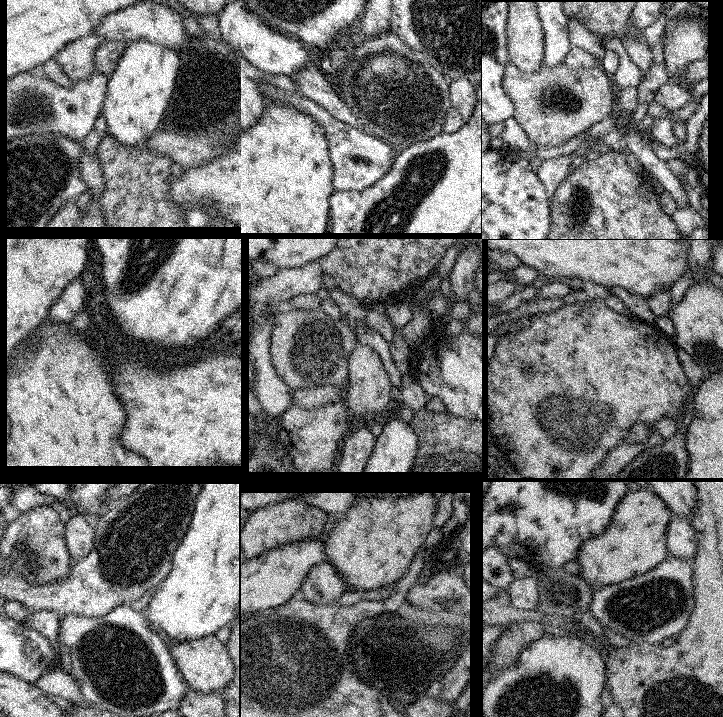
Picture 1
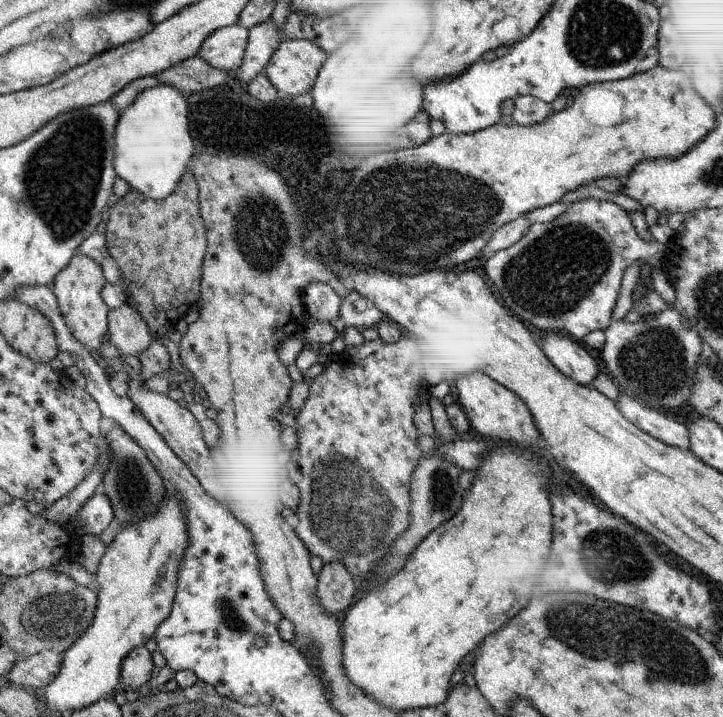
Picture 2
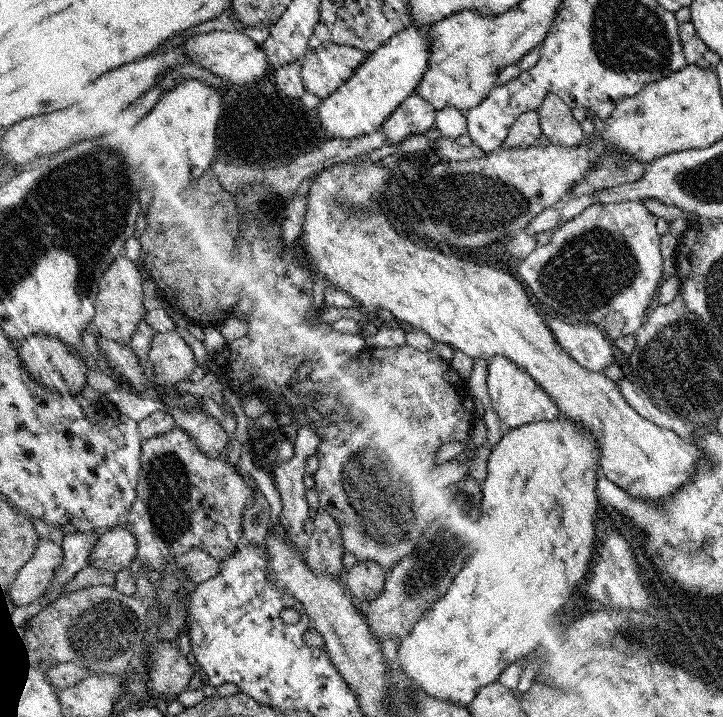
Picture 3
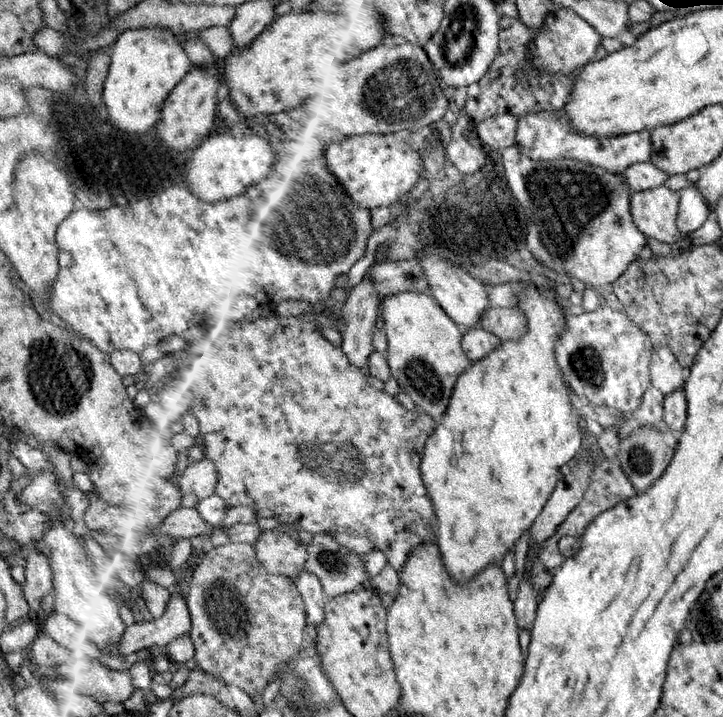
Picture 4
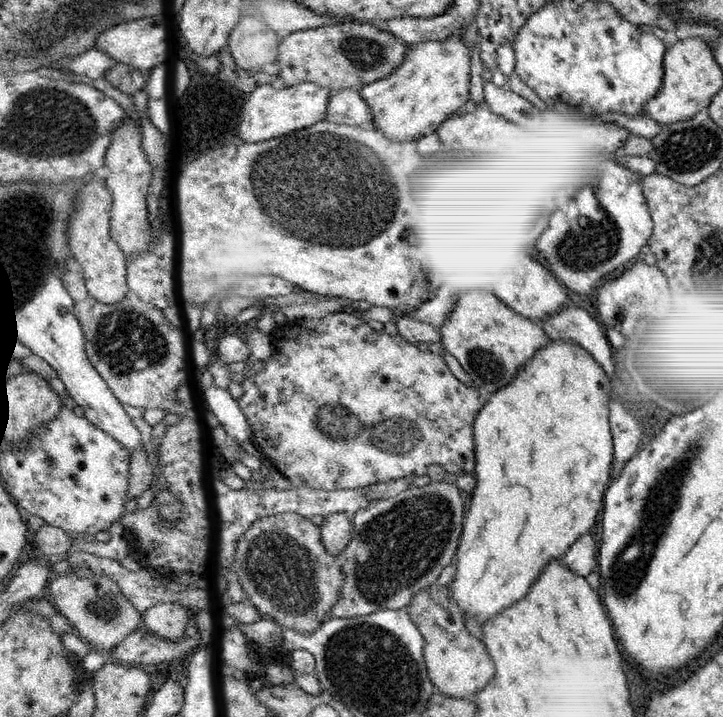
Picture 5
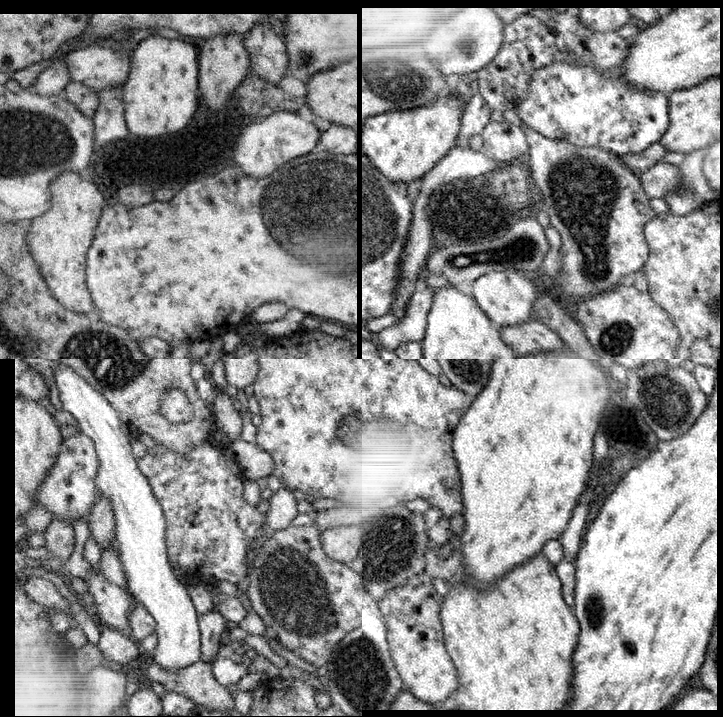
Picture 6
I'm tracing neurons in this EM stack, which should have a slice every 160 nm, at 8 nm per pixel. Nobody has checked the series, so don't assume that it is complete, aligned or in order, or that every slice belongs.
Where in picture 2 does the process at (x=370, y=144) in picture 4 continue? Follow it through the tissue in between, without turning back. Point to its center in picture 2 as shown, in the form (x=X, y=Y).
(x=463, y=29)

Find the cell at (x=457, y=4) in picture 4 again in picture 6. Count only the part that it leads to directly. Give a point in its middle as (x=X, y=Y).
(x=463, y=44)

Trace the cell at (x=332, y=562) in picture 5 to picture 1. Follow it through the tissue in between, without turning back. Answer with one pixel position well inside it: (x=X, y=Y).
(x=34, y=547)

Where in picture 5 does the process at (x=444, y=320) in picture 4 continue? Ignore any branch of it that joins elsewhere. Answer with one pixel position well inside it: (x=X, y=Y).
(x=494, y=343)

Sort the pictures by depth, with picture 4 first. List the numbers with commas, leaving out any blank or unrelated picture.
4, 6, 5, 1, 3, 2

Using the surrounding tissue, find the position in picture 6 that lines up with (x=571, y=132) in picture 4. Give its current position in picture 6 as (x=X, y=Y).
(x=590, y=111)

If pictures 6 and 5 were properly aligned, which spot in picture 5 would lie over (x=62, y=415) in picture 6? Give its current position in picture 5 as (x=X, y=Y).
(x=74, y=413)

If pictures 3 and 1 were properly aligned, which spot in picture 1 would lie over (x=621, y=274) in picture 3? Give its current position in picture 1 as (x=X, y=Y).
(x=563, y=707)

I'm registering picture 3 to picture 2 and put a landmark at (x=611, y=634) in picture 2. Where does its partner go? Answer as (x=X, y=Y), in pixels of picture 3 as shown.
(x=639, y=634)

